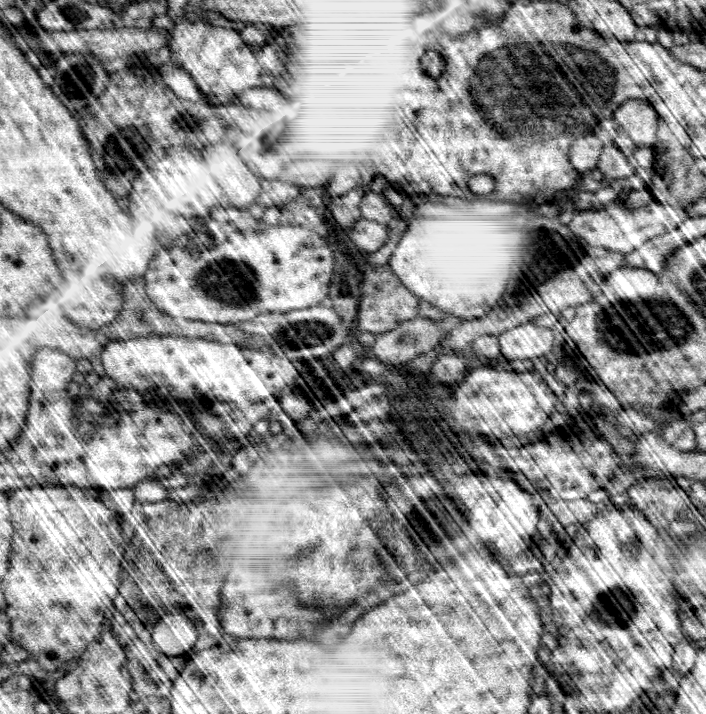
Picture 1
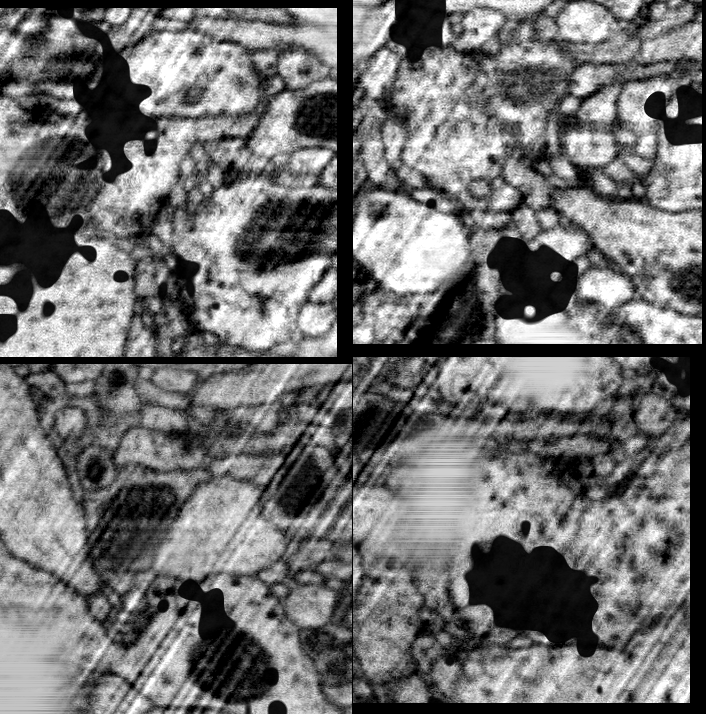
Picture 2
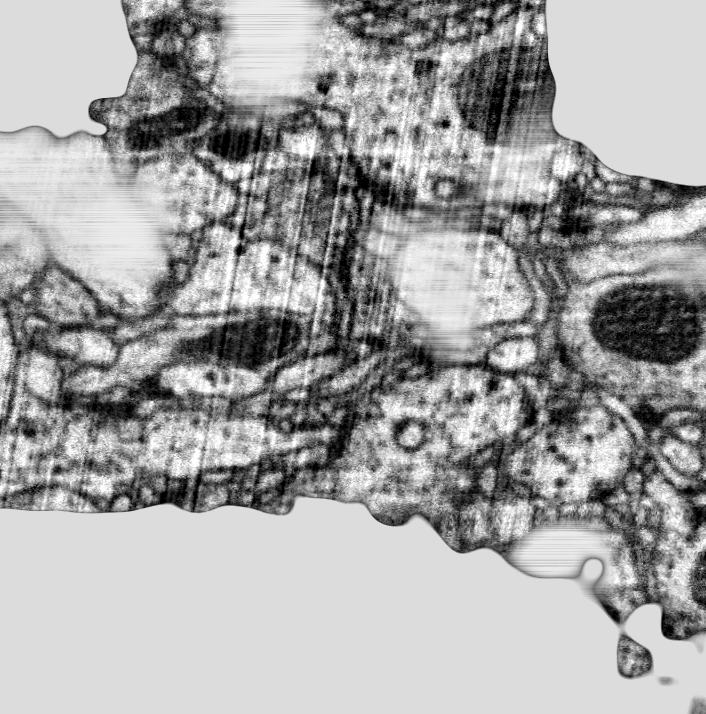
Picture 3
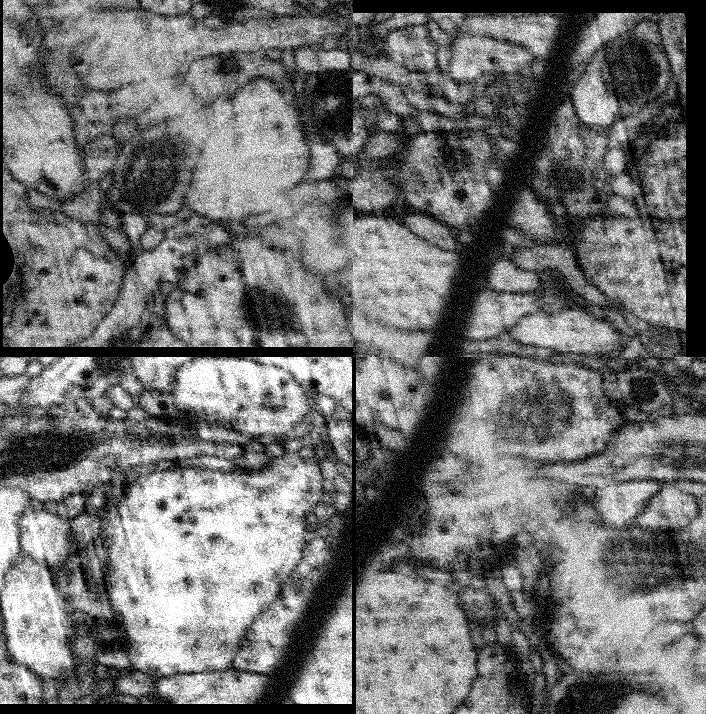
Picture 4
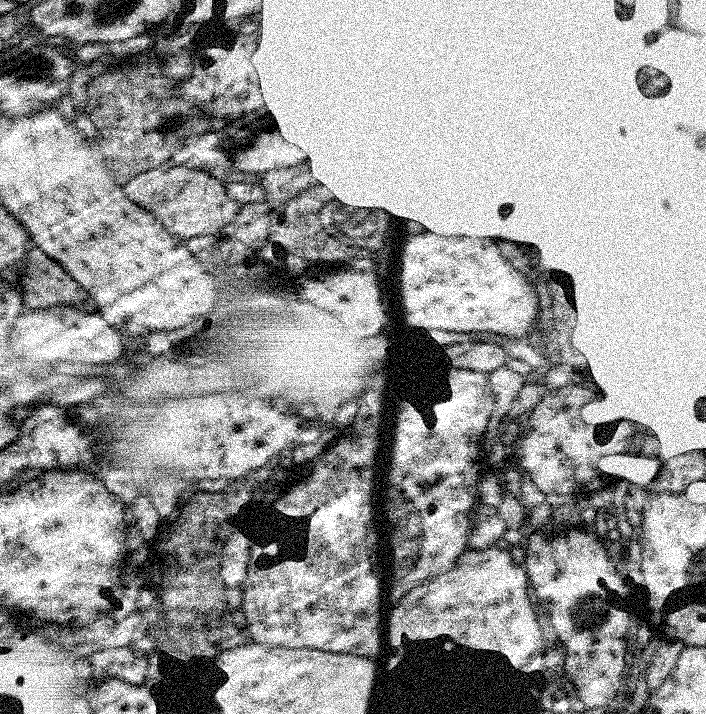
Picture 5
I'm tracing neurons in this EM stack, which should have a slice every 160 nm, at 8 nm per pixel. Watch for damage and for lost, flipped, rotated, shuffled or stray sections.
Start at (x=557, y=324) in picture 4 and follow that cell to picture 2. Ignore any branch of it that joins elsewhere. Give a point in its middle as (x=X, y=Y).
(x=697, y=339)

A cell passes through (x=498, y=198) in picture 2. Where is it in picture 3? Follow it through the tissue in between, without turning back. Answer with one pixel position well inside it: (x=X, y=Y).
(x=491, y=114)

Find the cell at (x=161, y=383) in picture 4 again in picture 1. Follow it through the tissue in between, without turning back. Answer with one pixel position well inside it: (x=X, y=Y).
(x=92, y=302)

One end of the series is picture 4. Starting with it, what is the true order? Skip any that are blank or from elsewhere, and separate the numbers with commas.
4, 2, 1, 3, 5

